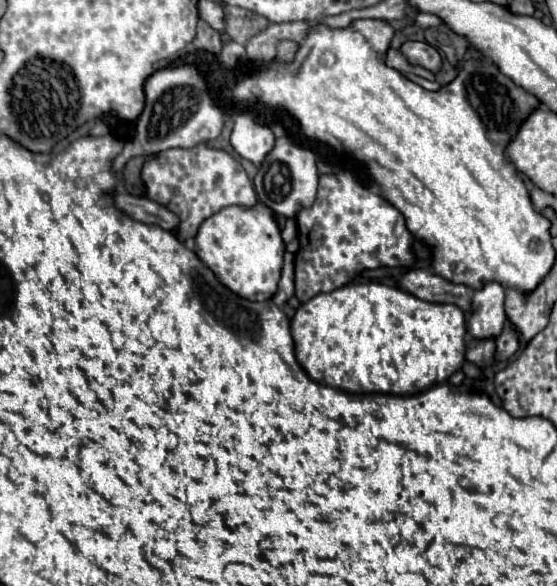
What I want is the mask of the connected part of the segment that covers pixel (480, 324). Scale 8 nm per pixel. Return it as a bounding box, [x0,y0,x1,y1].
[468,282,506,340]

